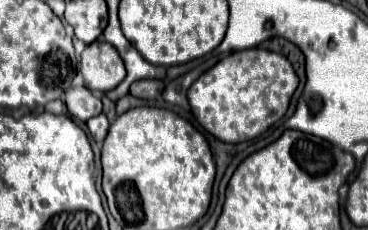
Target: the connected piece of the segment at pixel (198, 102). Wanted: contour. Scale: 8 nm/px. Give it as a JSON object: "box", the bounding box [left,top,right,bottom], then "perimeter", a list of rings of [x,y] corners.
{"box":[188,49,298,143],"perimeter":[[[266,49],[234,51],[202,73],[188,89],[188,103],[196,121],[224,143],[242,143],[264,133],[284,117],[290,97],[298,87],[298,77],[290,61]]]}

